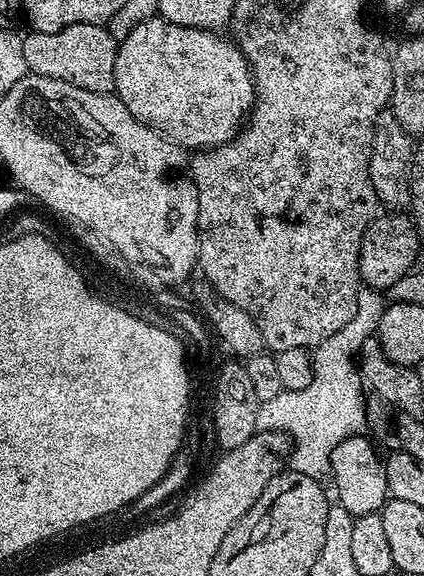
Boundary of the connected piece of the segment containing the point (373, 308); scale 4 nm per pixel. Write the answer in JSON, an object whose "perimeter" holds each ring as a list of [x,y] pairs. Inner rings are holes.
{"perimeter":[[[362,285],[359,292],[359,308],[344,328],[335,336],[327,336],[318,346],[312,347],[315,376],[307,388],[299,392],[281,390],[279,396],[261,403],[257,413],[258,430],[278,430],[289,437],[291,453],[288,465],[311,480],[324,483],[331,475],[331,452],[348,438],[356,438],[366,429],[365,404],[367,390],[359,369],[361,345],[377,333],[377,325],[383,316],[387,298],[380,290]]]}

